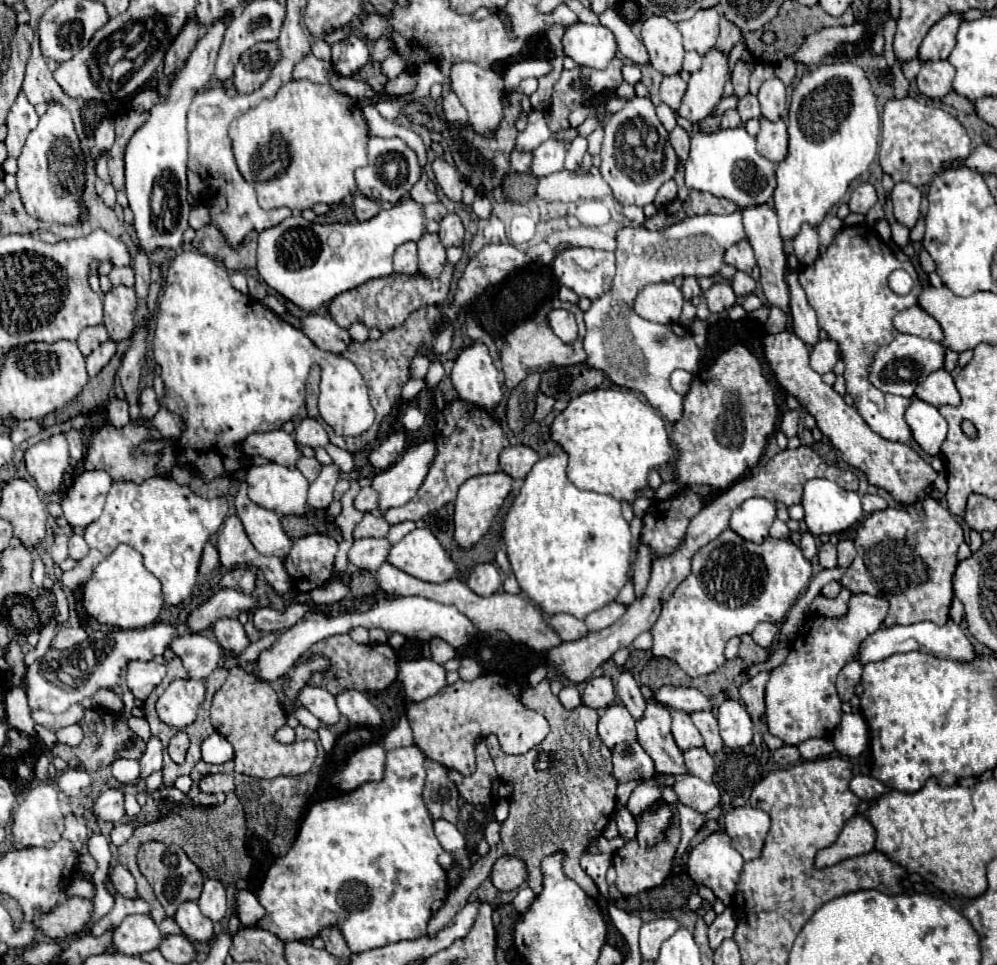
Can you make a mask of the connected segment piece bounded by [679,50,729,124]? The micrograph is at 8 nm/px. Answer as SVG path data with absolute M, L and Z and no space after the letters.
M711 50L703 56L703 66L691 74L687 92L681 100L679 114L689 122L705 120L719 104L727 74L727 54Z

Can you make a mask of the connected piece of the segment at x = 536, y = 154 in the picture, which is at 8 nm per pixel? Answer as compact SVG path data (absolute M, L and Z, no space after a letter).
M547 140L533 152L533 162L531 162L531 172L541 178L553 172L563 170L563 160L567 154L567 144L561 140Z

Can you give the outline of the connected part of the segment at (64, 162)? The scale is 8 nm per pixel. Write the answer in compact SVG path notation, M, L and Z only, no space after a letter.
M51 104L41 116L39 126L29 132L21 156L17 158L17 188L25 210L41 220L75 224L81 220L79 196L85 186L85 164L79 148L79 138L73 128L71 114L61 104Z

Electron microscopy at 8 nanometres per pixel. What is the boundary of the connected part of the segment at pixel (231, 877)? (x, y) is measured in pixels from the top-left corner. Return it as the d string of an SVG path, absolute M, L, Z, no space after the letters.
M227 792L227 800L217 808L209 808L209 810L205 810L205 808L175 808L165 818L159 818L149 826L137 828L133 832L133 836L123 846L119 846L117 854L119 854L119 862L133 874L133 878L137 882L137 896L149 904L151 918L159 924L165 918L165 910L159 900L155 898L155 894L151 892L149 882L143 878L137 868L137 862L135 862L137 848L145 842L151 842L151 840L177 844L187 852L187 856L199 866L199 870L205 876L217 878L227 886L239 878L247 878L251 872L251 858L245 852L245 834L247 834L247 828L245 828L243 806L233 792Z

